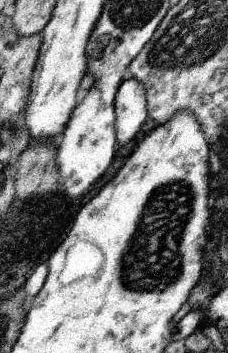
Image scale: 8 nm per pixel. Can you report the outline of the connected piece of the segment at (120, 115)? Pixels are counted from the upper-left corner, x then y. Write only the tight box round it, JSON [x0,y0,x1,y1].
[116,75,149,145]

